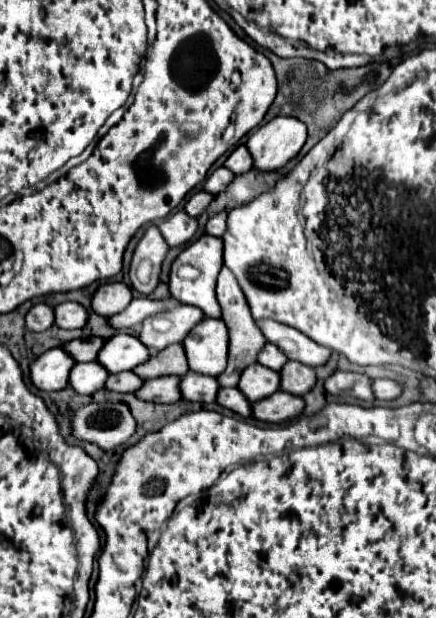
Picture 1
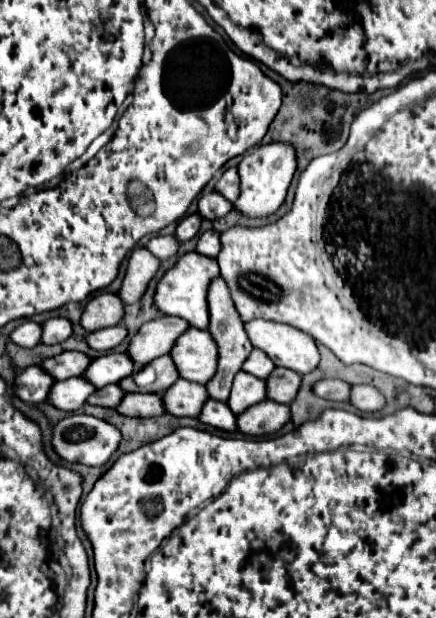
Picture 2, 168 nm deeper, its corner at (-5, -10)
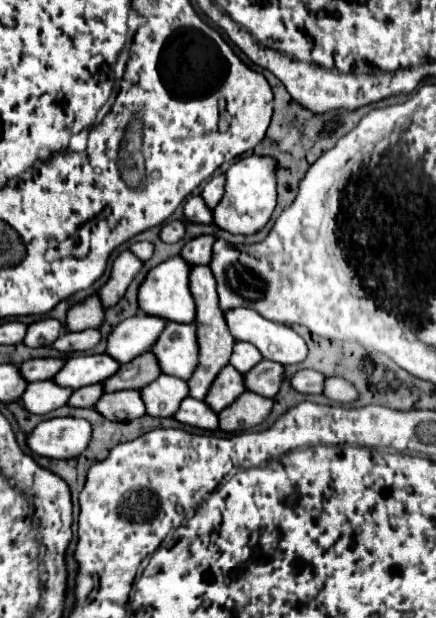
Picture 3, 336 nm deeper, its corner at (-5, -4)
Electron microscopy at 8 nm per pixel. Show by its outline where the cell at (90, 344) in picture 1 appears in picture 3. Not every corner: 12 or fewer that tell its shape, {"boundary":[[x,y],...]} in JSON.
{"boundary":[[30,359],[18,365],[26,383],[54,379],[62,359]]}

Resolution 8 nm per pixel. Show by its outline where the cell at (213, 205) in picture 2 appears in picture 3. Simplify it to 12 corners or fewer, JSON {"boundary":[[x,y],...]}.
{"boundary":[[200,195],[186,201],[184,215],[192,223],[212,223],[212,211]]}

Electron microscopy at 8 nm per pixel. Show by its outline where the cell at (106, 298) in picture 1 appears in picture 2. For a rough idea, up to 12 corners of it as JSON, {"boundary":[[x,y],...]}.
{"boundary":[[114,293],[96,295],[82,313],[82,327],[98,331],[124,317]]}

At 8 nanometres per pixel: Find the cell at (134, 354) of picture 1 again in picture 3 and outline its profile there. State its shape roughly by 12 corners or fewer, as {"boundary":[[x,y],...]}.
{"boundary":[[104,355],[70,357],[54,383],[70,389],[102,383],[118,371]]}

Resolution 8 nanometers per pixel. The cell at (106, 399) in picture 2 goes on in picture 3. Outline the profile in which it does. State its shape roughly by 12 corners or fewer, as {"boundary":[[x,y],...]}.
{"boundary":[[102,385],[76,389],[66,405],[94,407],[102,395]]}

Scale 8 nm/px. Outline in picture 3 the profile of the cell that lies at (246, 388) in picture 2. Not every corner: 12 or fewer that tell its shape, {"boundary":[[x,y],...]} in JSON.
{"boundary":[[222,367],[204,403],[216,413],[244,393],[242,375]]}

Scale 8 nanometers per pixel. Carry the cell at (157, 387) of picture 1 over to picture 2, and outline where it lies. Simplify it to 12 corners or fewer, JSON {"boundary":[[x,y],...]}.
{"boundary":[[128,393],[118,411],[128,417],[166,413],[160,393]]}

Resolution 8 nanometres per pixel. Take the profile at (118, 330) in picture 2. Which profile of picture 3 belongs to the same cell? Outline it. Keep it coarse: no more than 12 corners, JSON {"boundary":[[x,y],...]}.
{"boundary":[[98,329],[62,333],[52,349],[88,351],[100,341]]}

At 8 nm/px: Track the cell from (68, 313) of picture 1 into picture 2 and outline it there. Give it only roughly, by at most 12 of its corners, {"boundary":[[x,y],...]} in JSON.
{"boundary":[[66,317],[48,319],[42,343],[62,343],[72,335]]}

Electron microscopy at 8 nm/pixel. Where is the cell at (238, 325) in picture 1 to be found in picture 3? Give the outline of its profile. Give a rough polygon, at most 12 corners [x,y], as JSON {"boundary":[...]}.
{"boundary":[[204,265],[190,269],[196,303],[198,365],[186,381],[204,399],[228,363],[234,337],[218,309],[216,281]]}

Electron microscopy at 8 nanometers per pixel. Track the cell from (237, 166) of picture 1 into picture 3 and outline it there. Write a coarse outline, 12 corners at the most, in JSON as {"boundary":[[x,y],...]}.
{"boundary":[[224,175],[210,179],[202,195],[206,207],[214,209],[224,195]]}

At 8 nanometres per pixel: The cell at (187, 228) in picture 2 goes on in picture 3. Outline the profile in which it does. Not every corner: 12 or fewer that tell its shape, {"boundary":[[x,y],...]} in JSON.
{"boundary":[[182,221],[166,223],[160,231],[164,243],[176,243],[184,235]]}

